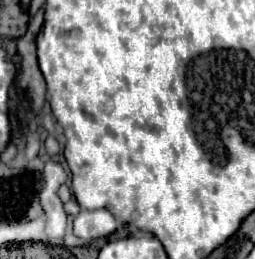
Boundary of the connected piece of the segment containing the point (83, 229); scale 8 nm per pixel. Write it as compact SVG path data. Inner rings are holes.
M82 210L74 220L74 234L88 240L110 236L116 230L116 218L108 210Z

